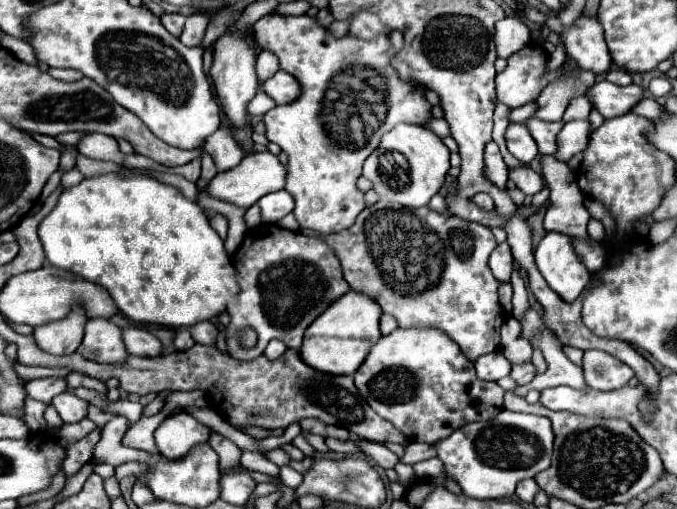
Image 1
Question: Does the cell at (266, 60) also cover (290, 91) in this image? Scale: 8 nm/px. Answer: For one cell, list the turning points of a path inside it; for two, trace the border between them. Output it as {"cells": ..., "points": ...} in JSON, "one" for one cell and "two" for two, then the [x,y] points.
{"cells":"two","points":[[261,83],[263,81],[266,81],[269,77],[275,75],[275,73],[277,73],[277,71],[280,70]]}

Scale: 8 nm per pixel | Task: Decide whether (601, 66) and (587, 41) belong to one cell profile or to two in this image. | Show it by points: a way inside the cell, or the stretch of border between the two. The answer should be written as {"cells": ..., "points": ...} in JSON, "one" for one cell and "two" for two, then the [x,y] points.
{"cells":"one","points":[[603,61]]}

